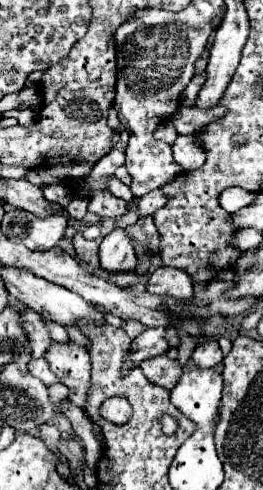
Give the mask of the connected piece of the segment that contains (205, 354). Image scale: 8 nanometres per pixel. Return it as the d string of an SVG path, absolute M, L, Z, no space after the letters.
M211 335L211 337L207 337L205 343L197 345L191 359L197 363L197 367L213 367L213 365L221 363L223 361L223 351L219 347L217 335Z

